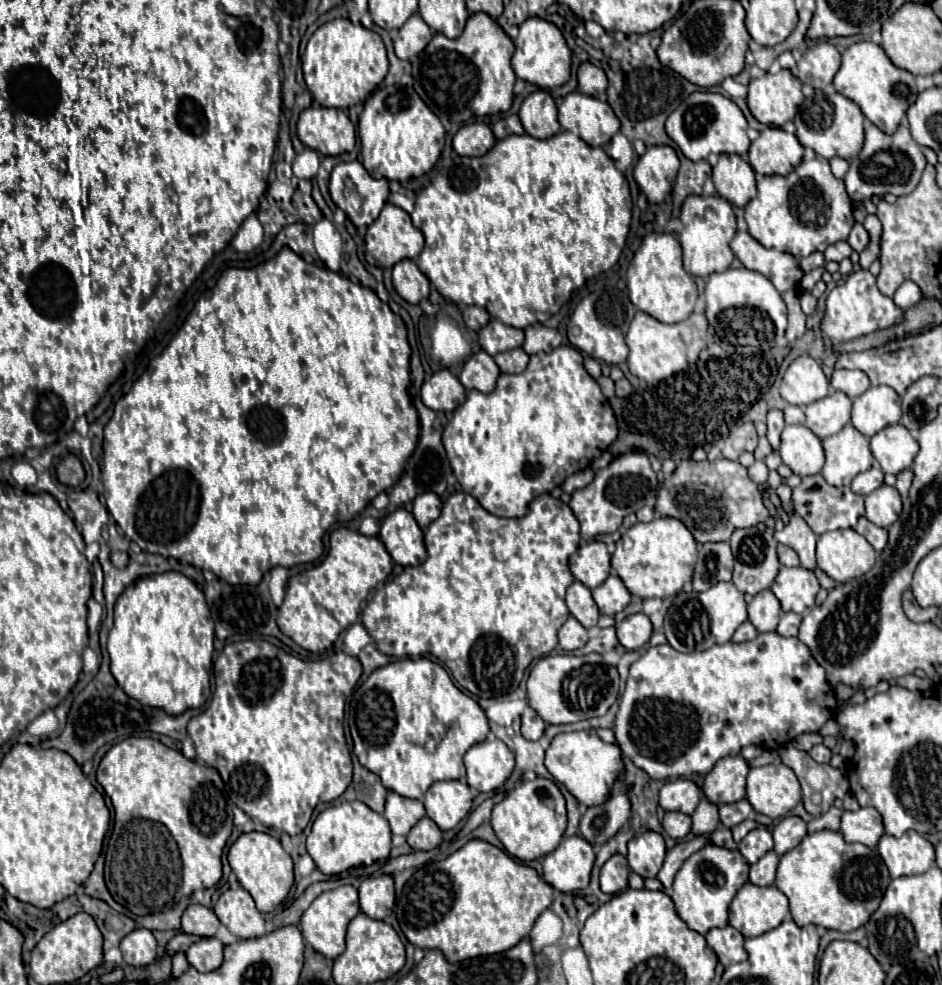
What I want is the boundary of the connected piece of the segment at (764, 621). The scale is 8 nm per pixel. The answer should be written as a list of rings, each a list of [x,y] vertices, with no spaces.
[[[762,590],[754,596],[754,600],[748,604],[748,620],[754,624],[758,632],[772,632],[778,626],[778,620],[782,616],[780,602],[772,594],[772,590]]]

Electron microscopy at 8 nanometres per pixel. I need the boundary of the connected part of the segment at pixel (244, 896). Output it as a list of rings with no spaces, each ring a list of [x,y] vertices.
[[[244,888],[226,890],[214,904],[214,912],[218,920],[238,938],[260,938],[266,934],[266,920]]]

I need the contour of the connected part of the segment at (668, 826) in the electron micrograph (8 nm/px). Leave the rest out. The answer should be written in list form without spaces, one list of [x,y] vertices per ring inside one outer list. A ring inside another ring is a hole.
[[[666,812],[664,820],[662,820],[662,826],[664,826],[664,830],[670,838],[682,840],[690,832],[692,820],[690,820],[690,816],[686,816],[682,812]]]

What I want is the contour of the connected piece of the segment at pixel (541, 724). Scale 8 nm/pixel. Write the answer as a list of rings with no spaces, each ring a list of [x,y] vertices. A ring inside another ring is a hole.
[[[526,706],[522,714],[522,736],[526,740],[540,740],[544,730],[546,730],[546,722],[530,706]]]

